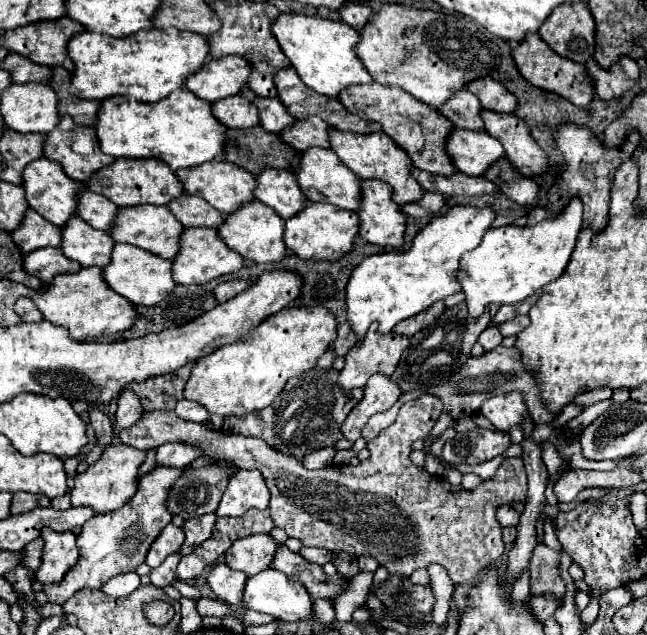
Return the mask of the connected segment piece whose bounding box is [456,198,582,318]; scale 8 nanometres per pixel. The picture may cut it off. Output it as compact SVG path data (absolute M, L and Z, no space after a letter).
M572 200L558 218L542 220L532 228L502 226L490 228L480 248L466 252L460 258L456 280L466 294L468 318L478 318L490 304L518 304L548 282L562 276L582 228L582 204Z

